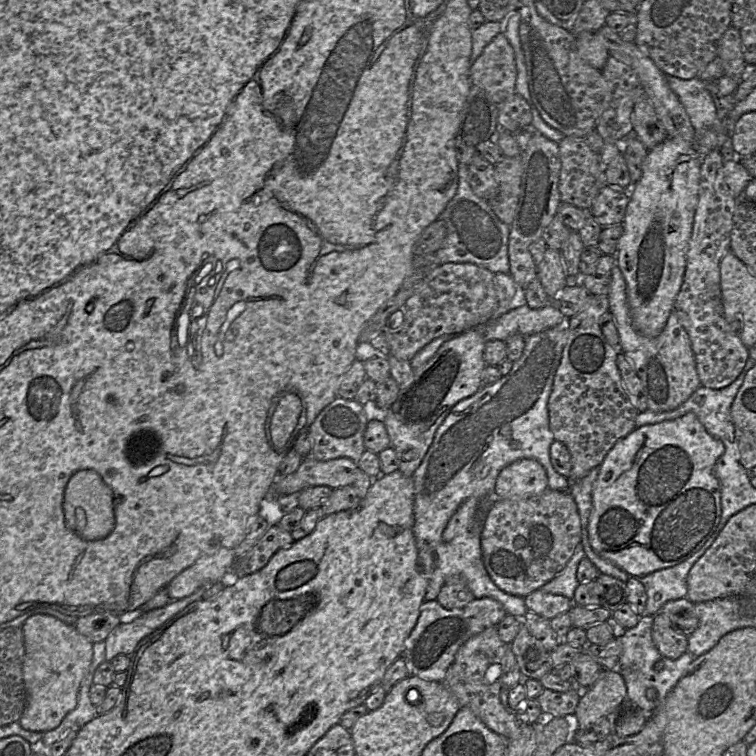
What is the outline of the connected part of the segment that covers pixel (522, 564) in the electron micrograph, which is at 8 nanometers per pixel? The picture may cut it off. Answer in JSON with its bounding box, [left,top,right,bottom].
[481,489,581,597]

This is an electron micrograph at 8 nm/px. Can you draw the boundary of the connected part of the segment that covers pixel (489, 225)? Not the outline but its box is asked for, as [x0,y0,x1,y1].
[435,164,510,274]

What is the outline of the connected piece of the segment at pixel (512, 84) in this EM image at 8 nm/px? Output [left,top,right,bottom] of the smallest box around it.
[470,33,516,104]

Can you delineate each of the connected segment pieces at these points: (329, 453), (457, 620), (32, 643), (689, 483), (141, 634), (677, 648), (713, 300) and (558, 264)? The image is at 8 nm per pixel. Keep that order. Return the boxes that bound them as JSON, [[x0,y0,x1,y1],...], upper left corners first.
[[308,396,368,463],[402,597,506,682],[19,613,93,732],[588,413,724,578],[104,587,206,662],[652,613,688,660],[674,149,749,389],[537,247,566,298]]

